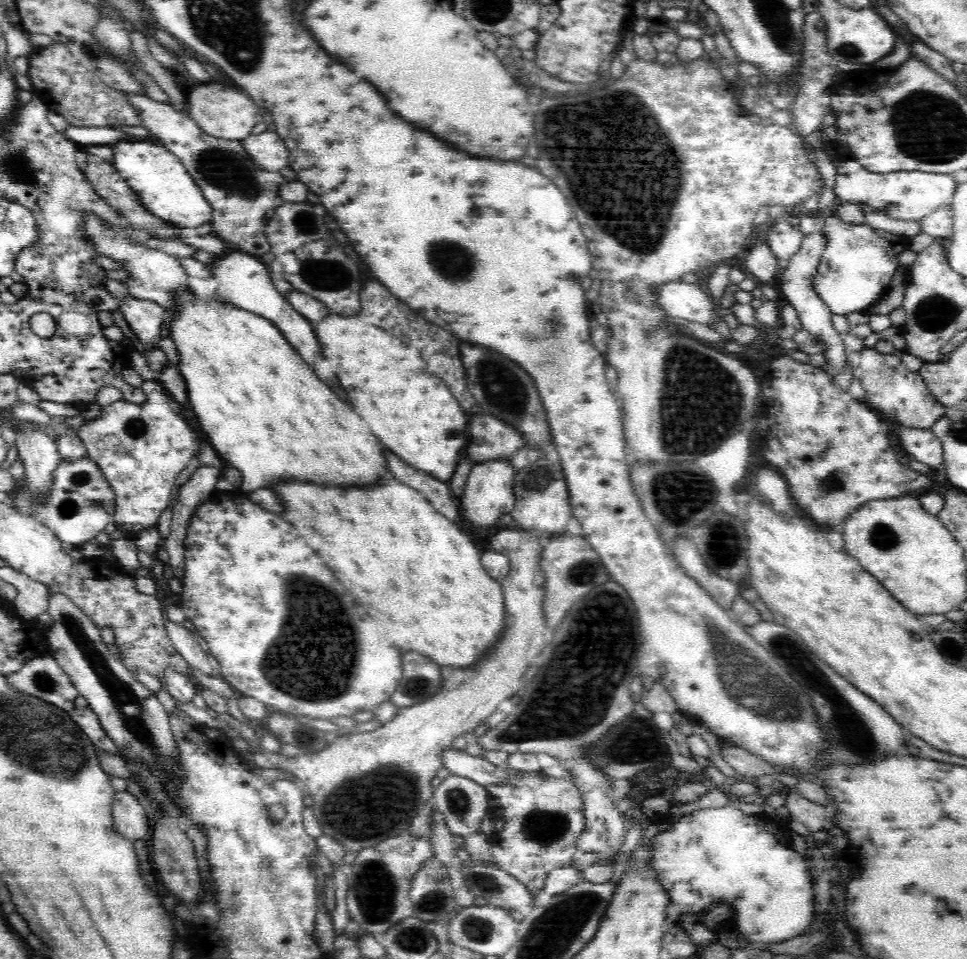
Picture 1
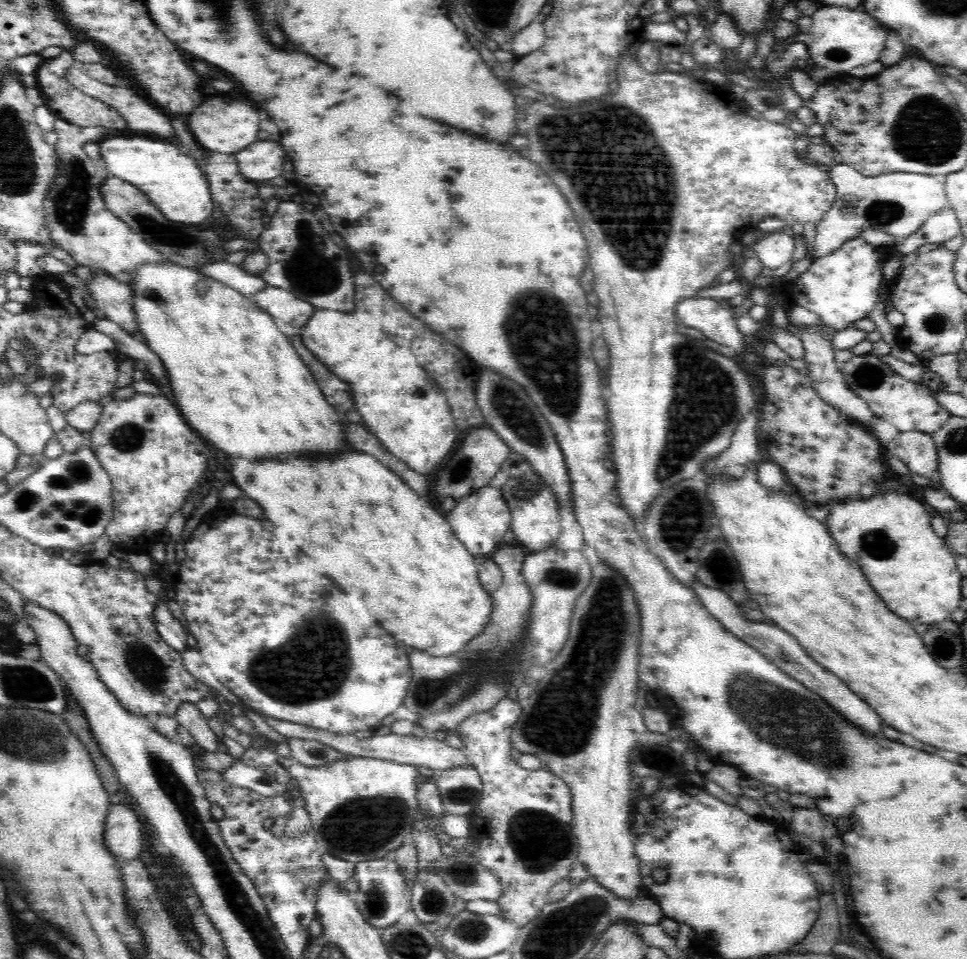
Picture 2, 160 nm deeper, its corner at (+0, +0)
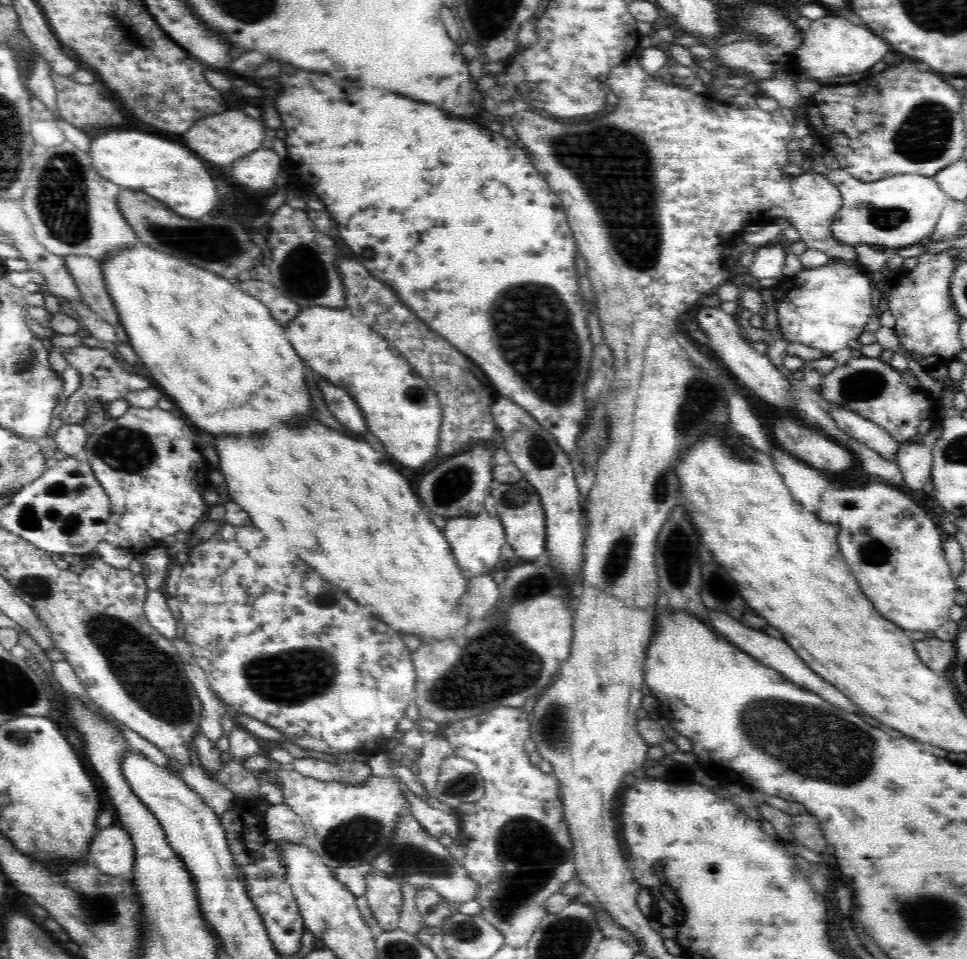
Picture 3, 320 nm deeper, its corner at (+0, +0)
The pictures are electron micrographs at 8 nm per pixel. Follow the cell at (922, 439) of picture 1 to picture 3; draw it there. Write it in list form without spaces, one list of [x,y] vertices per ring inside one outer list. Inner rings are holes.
[[[926,434],[922,440],[902,441],[899,444],[896,463],[900,467],[903,481],[910,490],[930,487],[932,481],[932,447],[937,434]]]

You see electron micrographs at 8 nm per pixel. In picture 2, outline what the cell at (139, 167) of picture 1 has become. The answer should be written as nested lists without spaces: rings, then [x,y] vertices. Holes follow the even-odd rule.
[[[112,136],[99,140],[98,145],[108,174],[137,186],[169,221],[198,224],[210,218],[214,201],[208,177],[180,146],[140,136]]]

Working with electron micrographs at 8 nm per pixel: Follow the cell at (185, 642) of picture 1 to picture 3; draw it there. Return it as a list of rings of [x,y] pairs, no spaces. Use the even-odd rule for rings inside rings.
[[[147,590],[143,611],[154,629],[172,640],[179,636],[177,620],[168,608],[168,595],[164,590]]]

